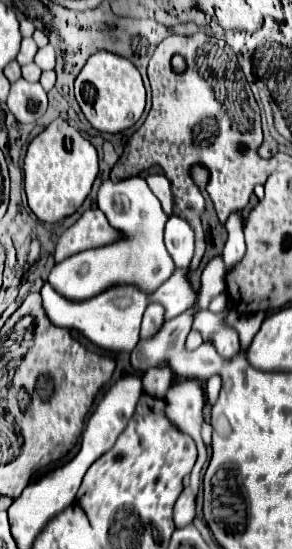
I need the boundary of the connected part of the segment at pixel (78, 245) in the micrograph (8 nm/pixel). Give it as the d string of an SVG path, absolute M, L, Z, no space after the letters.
M91 208L61 234L55 250L55 260L61 262L77 252L109 244L117 238L119 234L109 226L105 214L99 208Z

